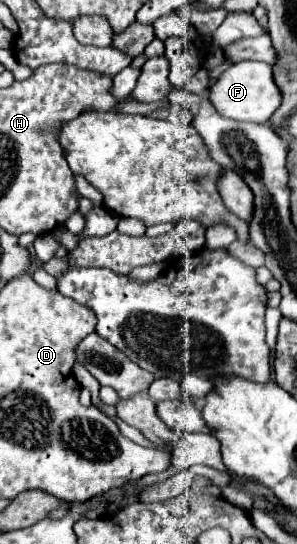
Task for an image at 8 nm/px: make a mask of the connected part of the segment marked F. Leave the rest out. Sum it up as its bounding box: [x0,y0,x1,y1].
[209,62,281,124]

